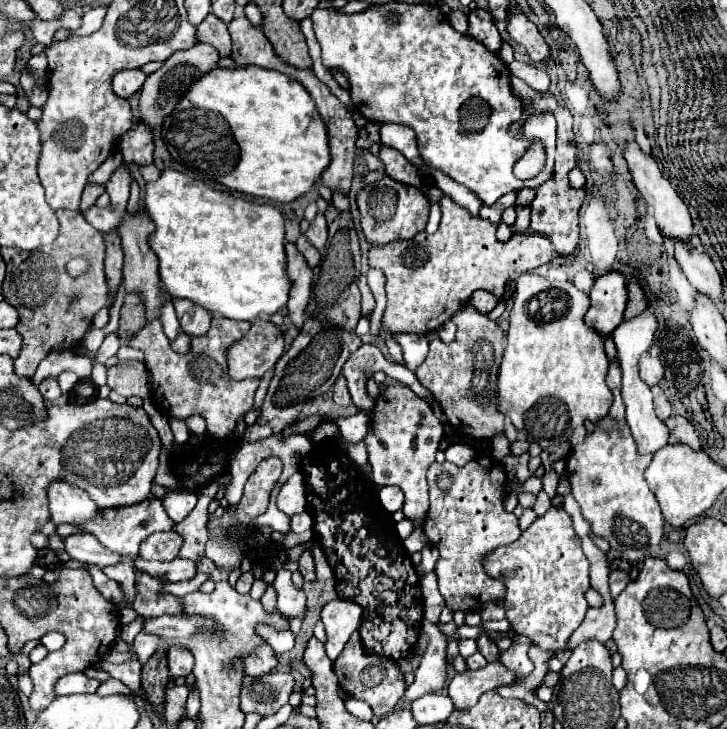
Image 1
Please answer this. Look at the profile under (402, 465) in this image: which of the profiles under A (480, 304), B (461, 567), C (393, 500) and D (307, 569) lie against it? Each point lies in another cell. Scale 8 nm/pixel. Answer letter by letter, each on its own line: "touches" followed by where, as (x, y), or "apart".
A: apart
B: touches (429, 502)
C: touches (400, 488)
D: apart

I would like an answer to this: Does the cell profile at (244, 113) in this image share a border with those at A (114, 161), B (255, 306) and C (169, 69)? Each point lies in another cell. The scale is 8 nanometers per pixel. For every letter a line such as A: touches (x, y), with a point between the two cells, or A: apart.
A: apart
B: touches (228, 189)
C: touches (183, 94)

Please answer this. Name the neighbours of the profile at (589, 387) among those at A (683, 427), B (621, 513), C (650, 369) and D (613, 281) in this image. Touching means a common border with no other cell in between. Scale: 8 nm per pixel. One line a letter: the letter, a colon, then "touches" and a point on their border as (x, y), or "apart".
A: apart
B: touches (609, 388)
C: apart
D: touches (586, 323)

